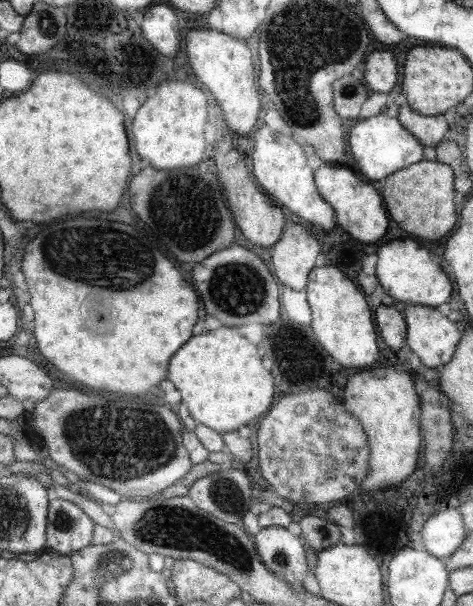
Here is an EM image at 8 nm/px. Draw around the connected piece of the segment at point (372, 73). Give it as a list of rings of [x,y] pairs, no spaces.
[[[372,52],[364,66],[364,82],[373,92],[391,92],[397,84],[397,62],[391,52]]]

